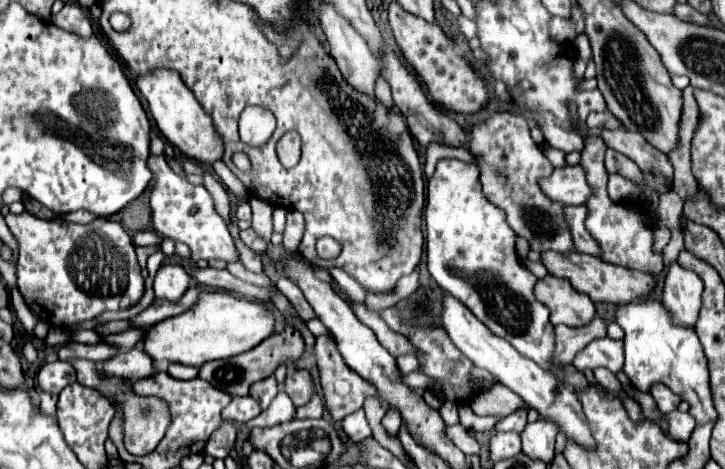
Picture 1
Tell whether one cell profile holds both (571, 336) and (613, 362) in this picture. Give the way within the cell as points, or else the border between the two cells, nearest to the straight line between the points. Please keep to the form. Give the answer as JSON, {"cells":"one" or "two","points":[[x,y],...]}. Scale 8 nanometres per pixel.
{"cells":"two","points":[[572,364],[577,352],[582,351],[592,341],[607,336]]}

